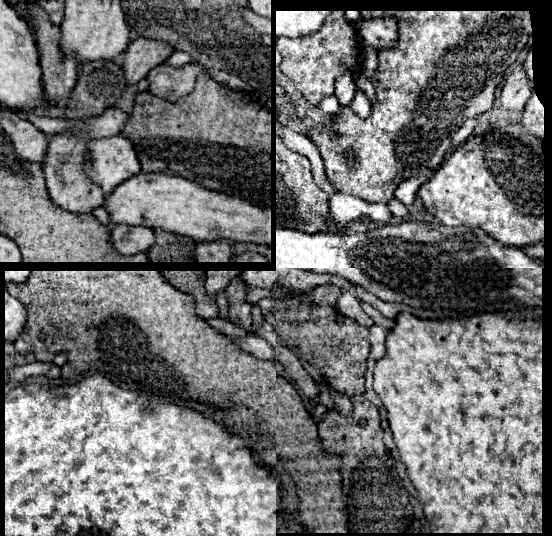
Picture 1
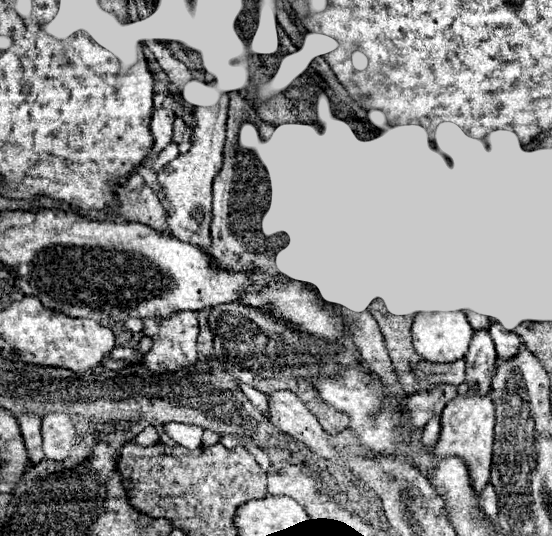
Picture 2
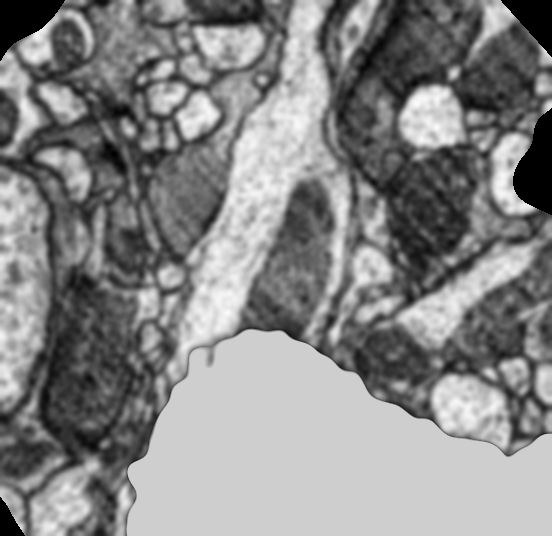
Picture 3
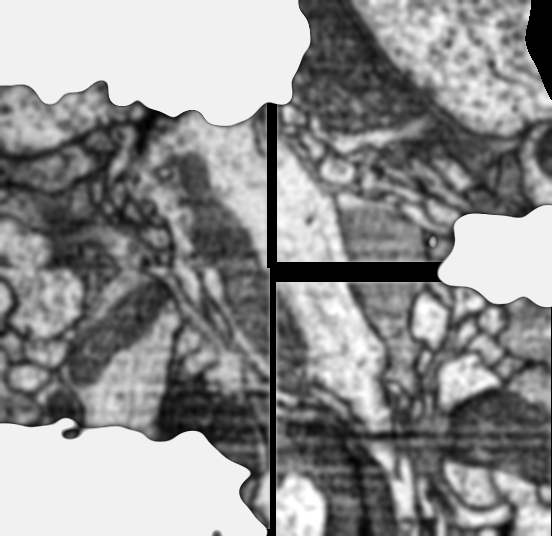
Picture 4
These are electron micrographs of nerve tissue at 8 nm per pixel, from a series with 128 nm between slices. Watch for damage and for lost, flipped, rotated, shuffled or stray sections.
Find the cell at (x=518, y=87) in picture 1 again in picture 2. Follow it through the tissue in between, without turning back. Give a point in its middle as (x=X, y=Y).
(x=59, y=435)

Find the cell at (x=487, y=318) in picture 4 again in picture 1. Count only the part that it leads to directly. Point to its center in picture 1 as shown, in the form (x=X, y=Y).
(x=29, y=142)

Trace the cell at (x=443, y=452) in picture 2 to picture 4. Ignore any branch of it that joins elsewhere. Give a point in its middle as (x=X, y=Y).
(x=465, y=378)

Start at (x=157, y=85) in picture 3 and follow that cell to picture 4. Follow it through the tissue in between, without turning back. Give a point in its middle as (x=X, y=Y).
(x=469, y=301)

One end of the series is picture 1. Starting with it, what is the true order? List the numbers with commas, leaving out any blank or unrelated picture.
1, 2, 3, 4

